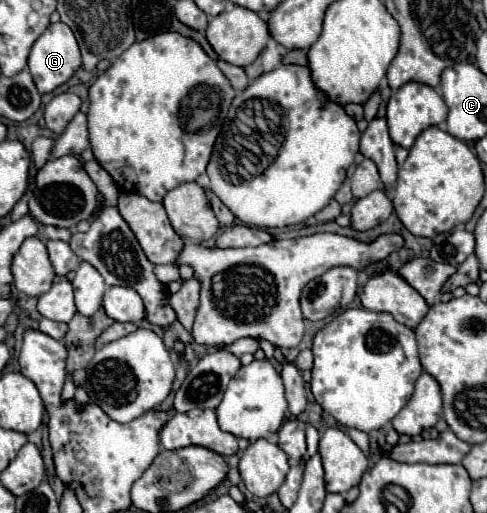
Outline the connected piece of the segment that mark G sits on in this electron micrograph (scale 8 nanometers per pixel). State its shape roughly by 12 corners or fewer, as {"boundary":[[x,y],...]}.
{"boundary":[[63,22],[33,44],[29,70],[41,94],[81,66],[79,44]]}

